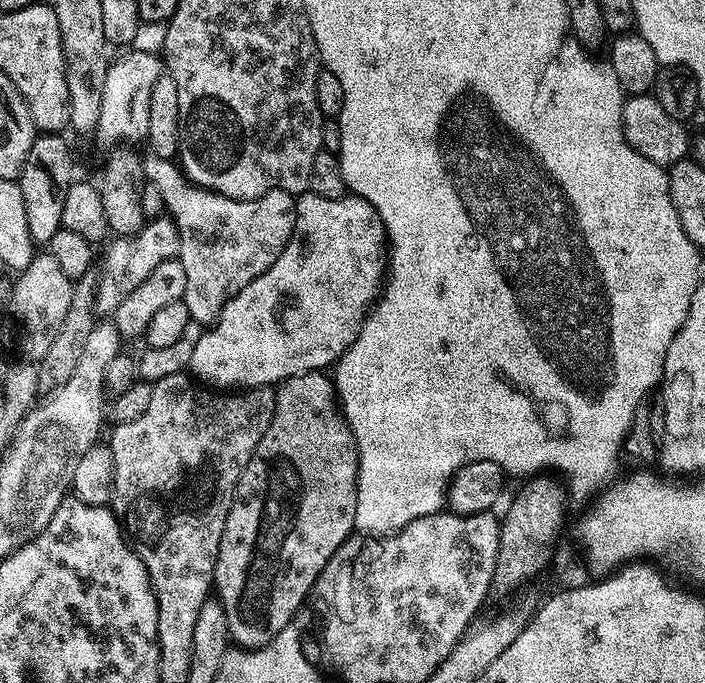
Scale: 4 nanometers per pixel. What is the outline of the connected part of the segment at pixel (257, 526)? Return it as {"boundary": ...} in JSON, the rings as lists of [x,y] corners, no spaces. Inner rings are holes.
{"boundary":[[[323,371],[307,372],[298,374],[294,378],[284,381],[275,389],[276,405],[274,406],[274,418],[262,434],[262,442],[254,450],[250,462],[246,462],[246,470],[242,470],[242,478],[236,487],[236,493],[232,499],[230,510],[226,514],[226,526],[222,530],[222,538],[218,546],[218,558],[214,566],[214,596],[220,601],[222,610],[226,612],[226,626],[228,635],[233,645],[245,650],[255,650],[264,648],[275,636],[282,634],[282,630],[287,624],[293,623],[297,619],[296,611],[304,604],[304,599],[308,595],[313,595],[318,581],[324,575],[324,567],[333,563],[336,551],[348,540],[348,535],[353,535],[356,527],[356,503],[358,502],[358,490],[356,489],[356,479],[358,478],[358,450],[356,449],[356,439],[350,430],[350,426],[344,420],[344,414],[340,411],[339,403],[336,399],[336,385],[331,379],[328,380]]]}

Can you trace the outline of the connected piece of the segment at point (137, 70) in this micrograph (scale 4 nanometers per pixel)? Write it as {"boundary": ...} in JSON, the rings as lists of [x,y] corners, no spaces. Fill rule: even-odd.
{"boundary":[[[128,50],[123,54],[120,54],[120,57],[113,59],[108,65],[108,73],[106,74],[106,86],[102,86],[102,110],[100,111],[100,126],[99,131],[101,133],[105,132],[106,135],[112,139],[112,142],[136,142],[139,138],[147,137],[148,127],[150,126],[150,89],[154,86],[154,82],[158,82],[158,78],[162,75],[162,60],[159,55],[156,56],[152,52],[132,52],[136,50]]]}

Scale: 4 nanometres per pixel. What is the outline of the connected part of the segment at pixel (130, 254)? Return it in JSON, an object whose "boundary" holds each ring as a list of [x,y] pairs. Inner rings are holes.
{"boundary":[[[152,218],[132,236],[116,236],[104,260],[104,272],[99,275],[100,285],[96,290],[97,313],[115,314],[122,301],[134,291],[150,273],[167,260],[179,257],[180,242],[176,226],[168,218]]]}

